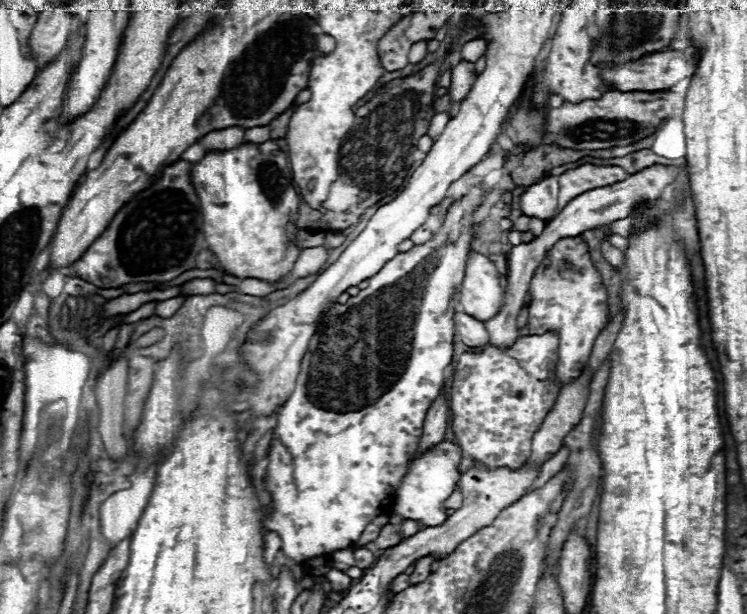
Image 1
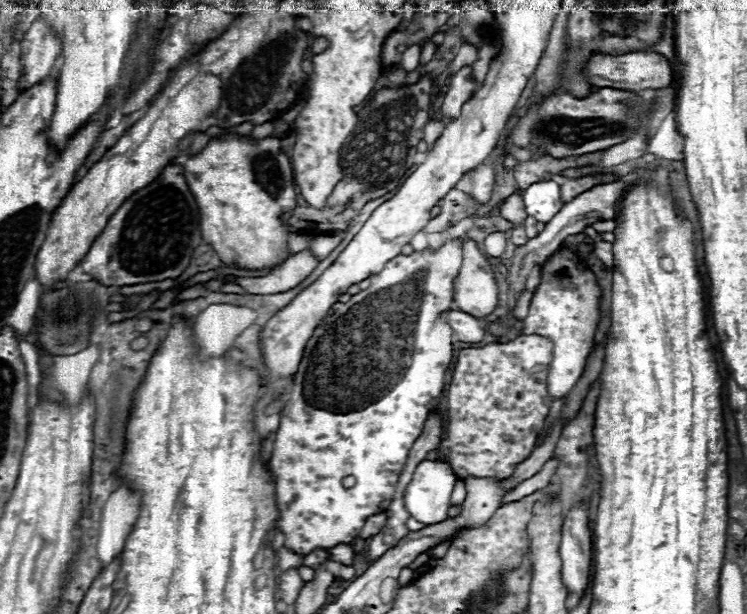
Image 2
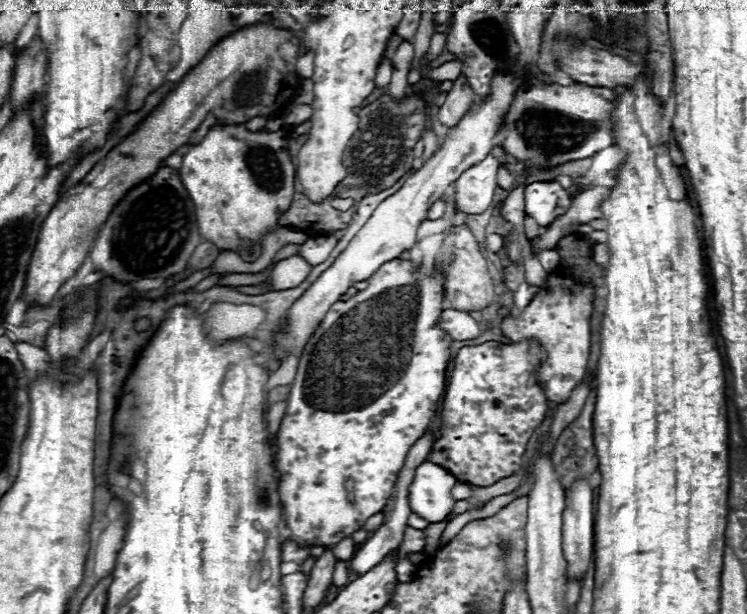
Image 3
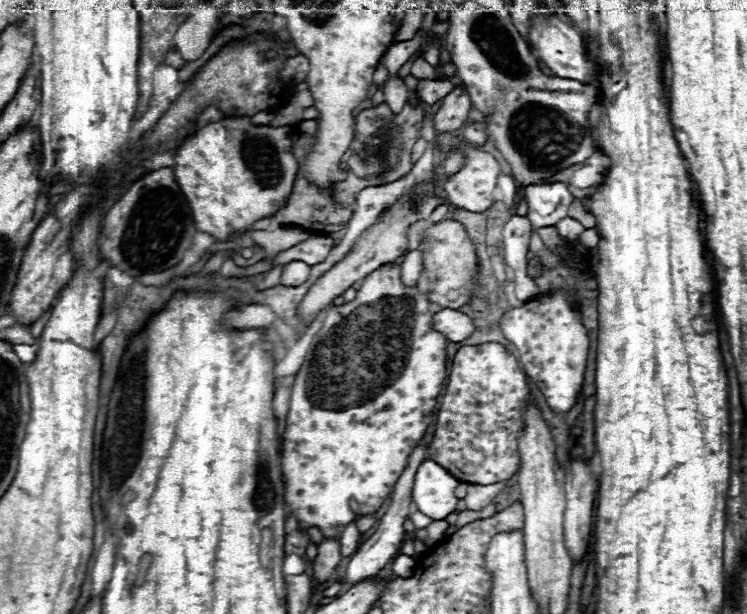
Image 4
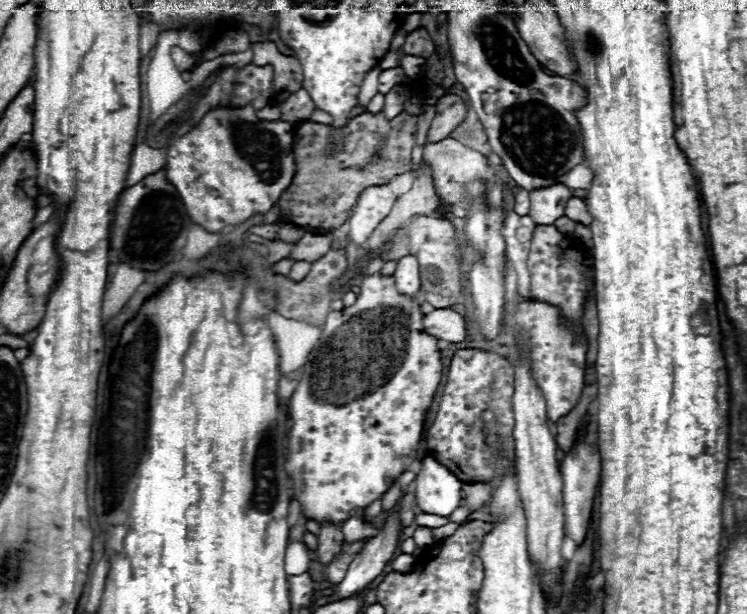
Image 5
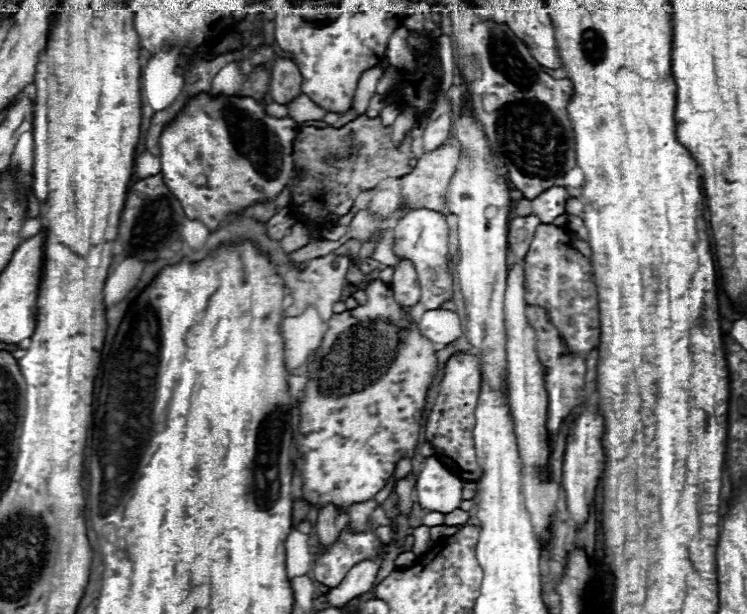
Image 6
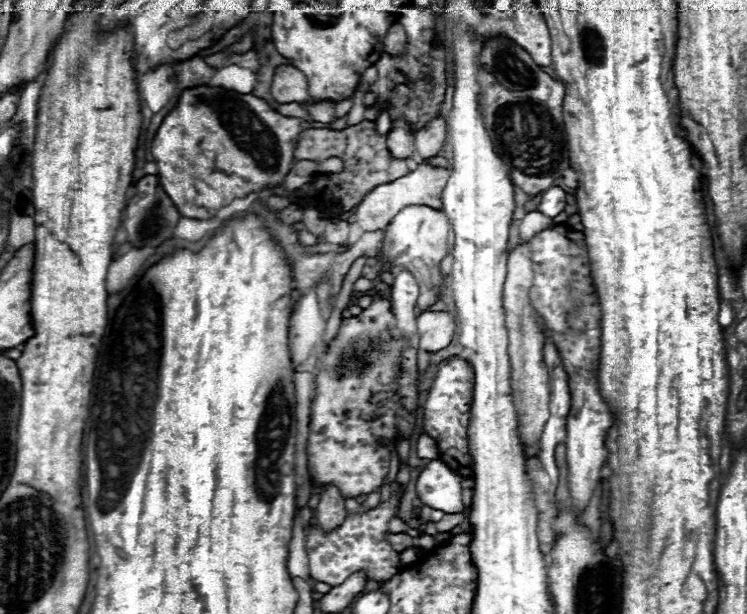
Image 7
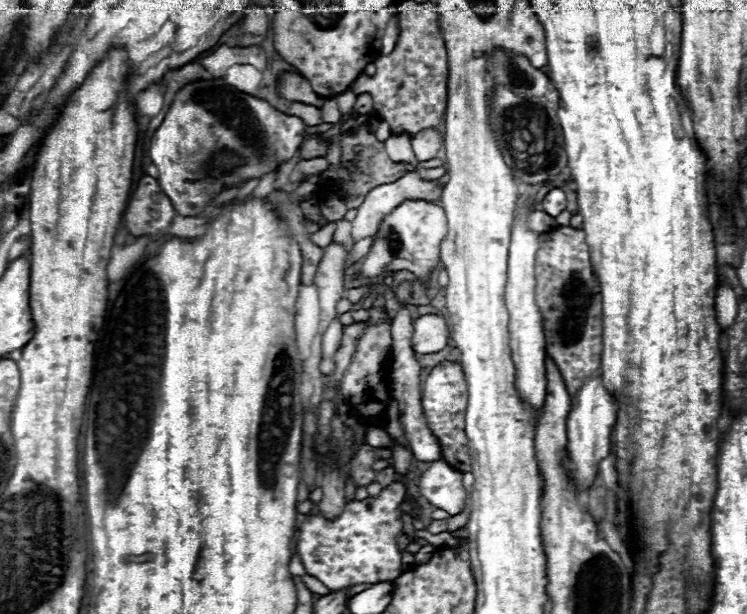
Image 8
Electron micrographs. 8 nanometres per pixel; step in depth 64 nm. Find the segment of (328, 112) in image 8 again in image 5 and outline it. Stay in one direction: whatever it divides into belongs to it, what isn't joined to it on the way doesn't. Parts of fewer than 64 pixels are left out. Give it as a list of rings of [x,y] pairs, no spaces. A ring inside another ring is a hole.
[[[300,88],[294,94],[290,94],[288,100],[282,102],[280,120],[284,120],[284,122],[298,122],[300,120],[302,122],[302,120],[306,120],[310,116],[310,112],[314,108],[316,106],[314,106],[310,94],[304,88]]]

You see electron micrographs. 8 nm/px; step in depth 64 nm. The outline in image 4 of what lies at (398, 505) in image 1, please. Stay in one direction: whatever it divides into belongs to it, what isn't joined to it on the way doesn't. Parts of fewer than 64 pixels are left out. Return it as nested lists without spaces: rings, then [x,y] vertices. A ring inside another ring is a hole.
[[[432,460],[422,462],[418,466],[418,474],[412,486],[412,502],[418,512],[426,514],[432,520],[444,520],[448,514],[456,510],[458,498],[454,496],[454,488],[460,482],[448,472],[442,470]]]

